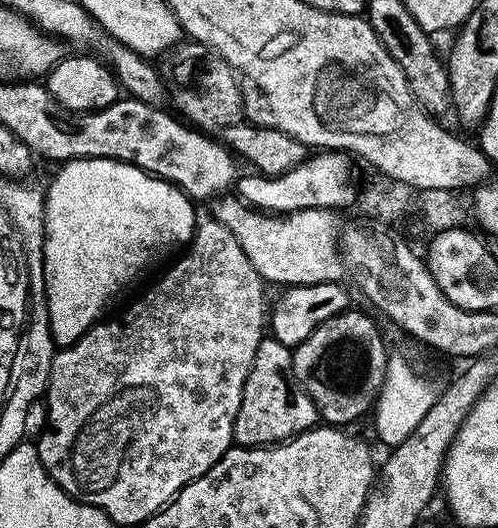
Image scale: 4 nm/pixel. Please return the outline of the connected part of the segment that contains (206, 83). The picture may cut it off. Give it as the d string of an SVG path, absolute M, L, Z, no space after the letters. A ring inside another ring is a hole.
M186 44L175 45L169 53L171 58L167 61L165 89L169 94L170 104L172 106L175 104L180 109L178 112L194 128L226 145L232 154L240 158L243 156L249 164L256 165L259 168L256 170L260 174L268 178L280 177L290 169L298 169L309 156L308 146L281 132L280 129L274 127L258 129L257 126L250 125L246 115L243 114L243 93L239 90L240 78L230 63L220 57L214 49L209 49L205 45Z

